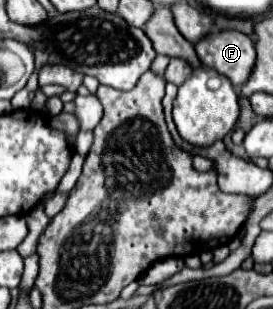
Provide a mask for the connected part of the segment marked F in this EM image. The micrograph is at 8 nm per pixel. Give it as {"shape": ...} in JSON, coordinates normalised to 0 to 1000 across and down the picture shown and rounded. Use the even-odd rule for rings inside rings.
{"shape":[[[861,94],[773,107],[773,120],[714,146],[714,165],[751,217],[839,249],[861,282],[883,282],[912,256],[934,204],[927,126]]]}

